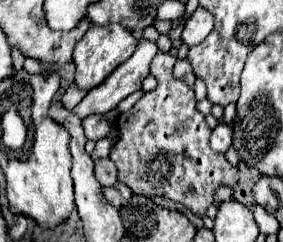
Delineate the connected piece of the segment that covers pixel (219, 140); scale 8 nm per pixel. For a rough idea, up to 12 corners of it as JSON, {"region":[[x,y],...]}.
{"region":[[219,124],[211,136],[211,150],[225,154],[231,146],[231,128]]}

